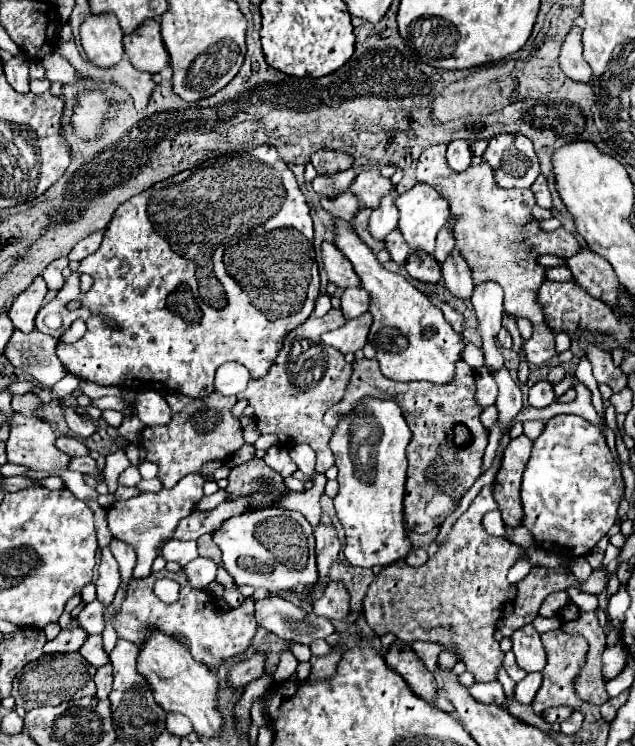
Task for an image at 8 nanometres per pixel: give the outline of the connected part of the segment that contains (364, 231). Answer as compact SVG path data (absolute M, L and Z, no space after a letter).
M362 207L354 219L354 229L358 233L358 237L372 249L372 251L380 251L380 249L386 249L386 243L384 241L376 241L370 233L368 233L368 217L370 217L370 209Z

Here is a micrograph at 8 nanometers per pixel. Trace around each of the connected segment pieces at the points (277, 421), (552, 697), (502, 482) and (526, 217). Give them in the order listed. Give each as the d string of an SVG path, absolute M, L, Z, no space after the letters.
M330 309L324 317L310 315L300 327L288 333L282 341L282 349L274 359L270 371L262 379L250 379L248 387L238 395L248 399L256 409L254 419L262 433L274 433L282 447L290 449L300 443L308 443L318 455L318 473L324 473L334 465L334 457L328 441L332 439L334 429L322 423L328 407L336 405L346 391L346 385L352 377L352 365L344 361L344 355L322 343L320 335L338 329L346 323L340 309Z
M561 629L542 633L540 637L542 637L542 643L544 643L544 649L546 649L548 663L542 669L542 677L544 677L542 687L536 693L536 701L532 701L534 713L542 715L546 709L560 707L560 705L578 709L582 705L582 701L576 697L574 683L576 683L576 677L580 675L580 669L584 667L584 657L588 653L588 643L584 639L574 639L572 635L566 635Z
M520 435L508 443L502 455L500 469L494 479L494 499L498 503L498 511L502 513L502 521L508 527L520 527L522 521L522 501L520 501L520 483L522 473L526 469L526 461L530 457L532 441L526 435Z
M444 143L424 149L420 155L420 161L418 161L416 177L422 183L434 185L434 189L450 203L452 215L458 217L458 221L454 225L456 249L462 251L466 263L470 265L474 285L478 285L482 281L500 283L504 289L504 311L510 315L516 315L516 317L526 317L534 323L534 335L524 343L524 351L526 351L528 363L540 366L542 363L550 361L556 355L556 351L554 351L554 333L544 325L544 309L536 303L536 293L544 281L544 267L536 263L536 257L542 253L550 253L550 255L558 255L558 257L572 257L572 253L580 251L580 243L572 233L568 233L562 227L552 231L552 233L544 233L540 229L538 221L532 217L532 207L536 205L536 201L534 201L534 193L530 189L502 189L502 187L498 187L492 179L492 169L488 169L488 165L484 165L484 163L478 167L472 167L464 173L456 173L448 167L444 155L446 155Z

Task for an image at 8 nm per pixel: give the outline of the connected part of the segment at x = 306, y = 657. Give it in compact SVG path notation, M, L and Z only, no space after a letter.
M289 643L287 647L296 657L299 662L308 662L311 659L312 653L308 645L299 643Z

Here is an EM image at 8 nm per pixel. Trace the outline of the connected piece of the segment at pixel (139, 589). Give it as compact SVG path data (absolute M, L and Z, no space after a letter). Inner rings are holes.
M164 569L164 571L152 573L146 579L130 579L128 589L126 589L126 597L124 597L120 609L114 613L112 607L106 607L104 621L110 621L114 625L120 639L132 641L136 645L140 645L144 641L144 627L154 625L156 629L190 645L190 651L196 661L200 661L208 667L218 667L224 659L230 659L230 657L248 649L248 645L256 633L256 619L254 619L252 609L254 609L254 601L248 599L238 609L230 609L226 613L216 613L214 599L208 591L194 589L188 583L188 579L184 577L182 569L178 573L168 573ZM162 577L170 577L180 583L180 599L176 603L170 603L170 605L162 603L154 595L152 587L154 587L156 579L162 579Z

